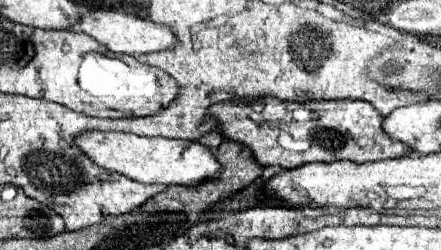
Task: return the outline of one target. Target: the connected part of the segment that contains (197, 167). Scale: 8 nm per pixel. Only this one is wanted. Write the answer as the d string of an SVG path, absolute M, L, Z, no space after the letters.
M91 131L77 137L77 145L103 169L121 173L133 181L151 185L201 185L213 181L221 173L221 163L217 161L215 149L201 145L197 141L185 139L161 139L161 137L139 137L131 133L103 133Z

